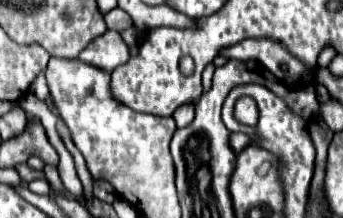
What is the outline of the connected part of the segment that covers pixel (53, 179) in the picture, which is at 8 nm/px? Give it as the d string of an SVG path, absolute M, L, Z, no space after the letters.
M44 166L44 174L46 174L46 178L48 178L48 182L52 184L52 188L54 188L54 192L56 194L60 194L62 196L62 192L58 192L58 190L62 190L64 186L62 186L62 182L60 182L60 178L58 178L58 170L54 168L54 166Z

